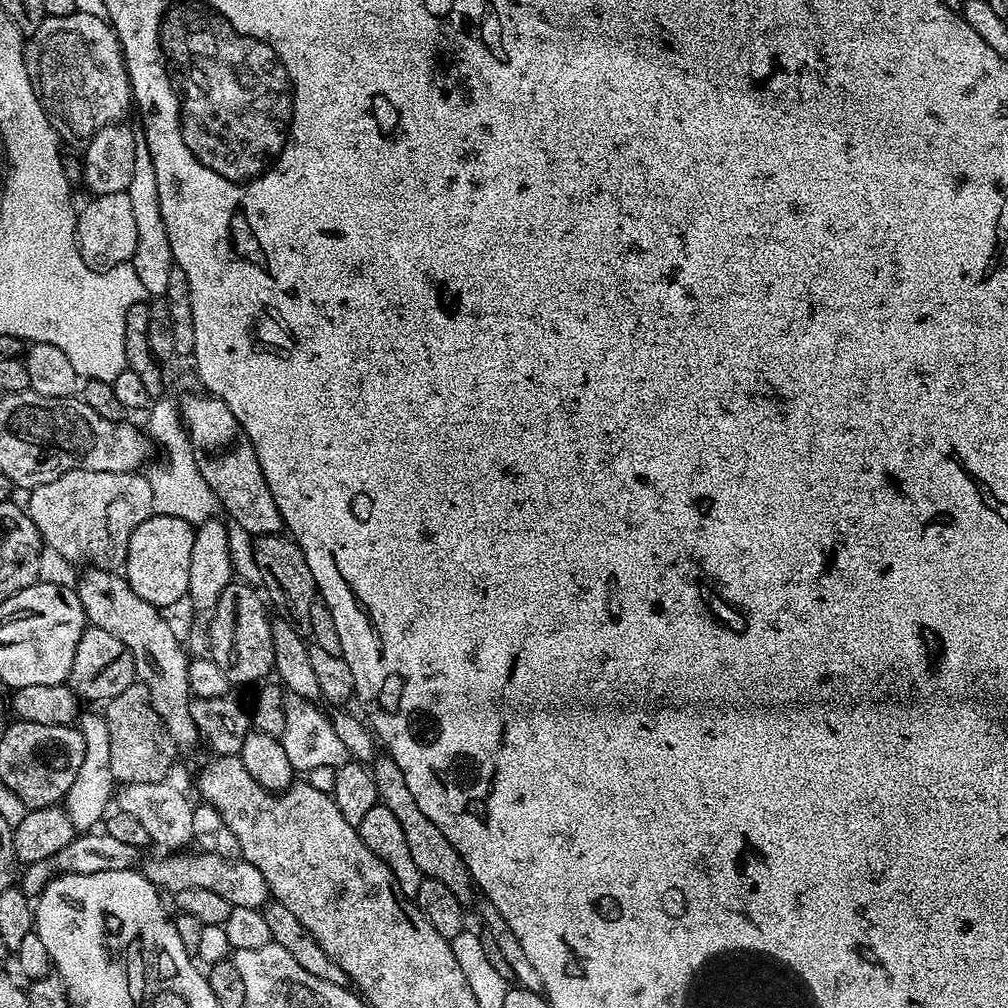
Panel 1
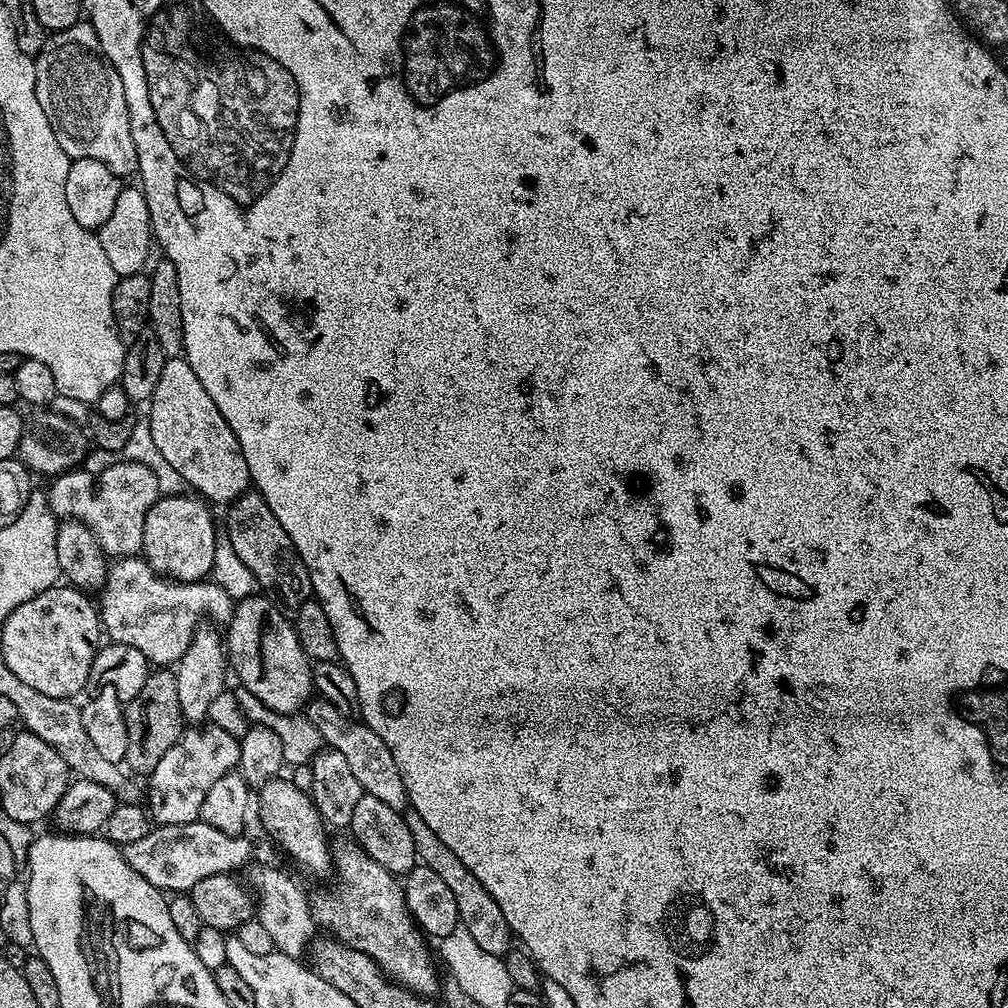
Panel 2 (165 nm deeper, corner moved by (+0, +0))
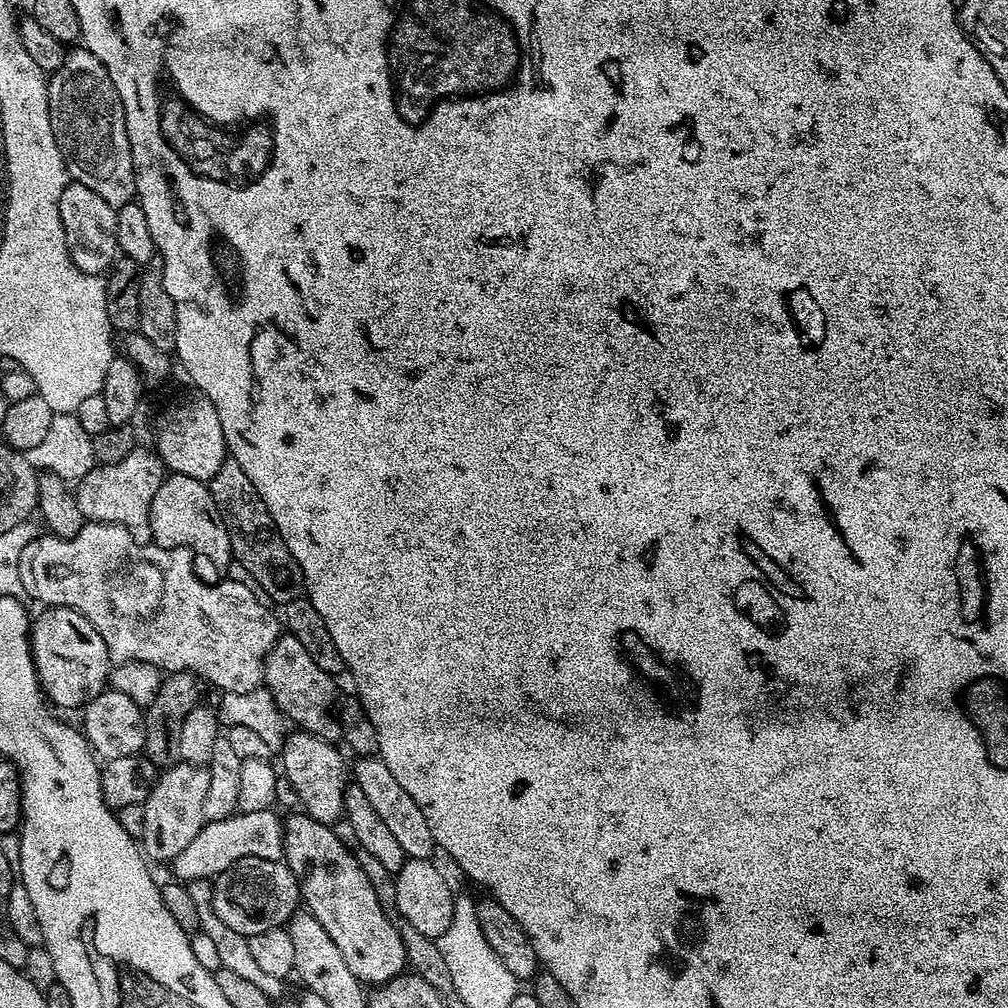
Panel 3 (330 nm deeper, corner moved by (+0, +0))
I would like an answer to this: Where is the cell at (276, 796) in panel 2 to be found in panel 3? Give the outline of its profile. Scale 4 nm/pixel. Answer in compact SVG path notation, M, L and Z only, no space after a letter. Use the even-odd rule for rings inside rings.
M299 815L283 821L282 859L300 881L303 907L322 924L323 929L334 940L334 945L338 946L338 950L342 952L346 966L360 982L368 986L375 986L393 980L406 968L404 943L398 934L393 917L387 916L382 906L378 906L374 886L370 886L370 878L366 878L362 866L358 866L358 862L352 857L351 848L347 848L342 843L339 835L329 825L318 822L310 815Z

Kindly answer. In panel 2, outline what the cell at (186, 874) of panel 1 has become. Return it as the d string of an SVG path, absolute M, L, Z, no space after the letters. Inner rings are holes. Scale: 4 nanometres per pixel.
M256 866L246 875L247 883L253 890L256 905L256 918L262 926L269 931L270 938L273 939L275 949L286 954L288 957L299 959L307 953L309 946L315 939L316 923L312 916L311 901L307 891L304 892L299 884L284 871L270 866Z

